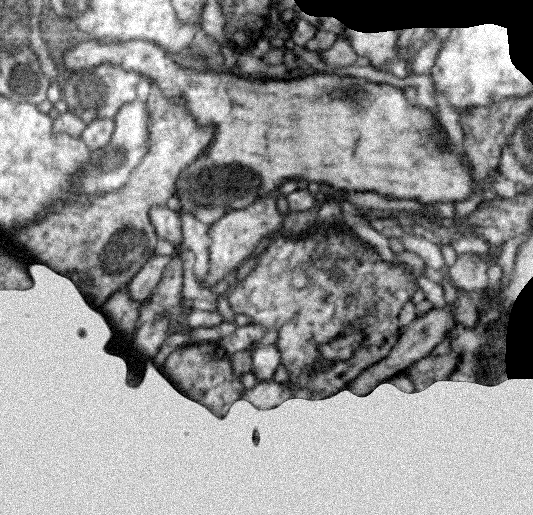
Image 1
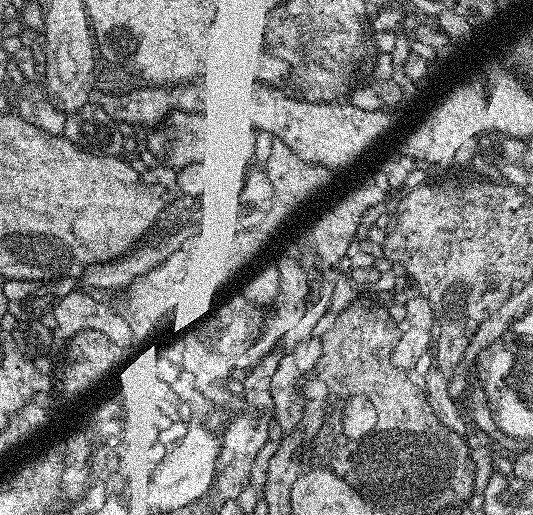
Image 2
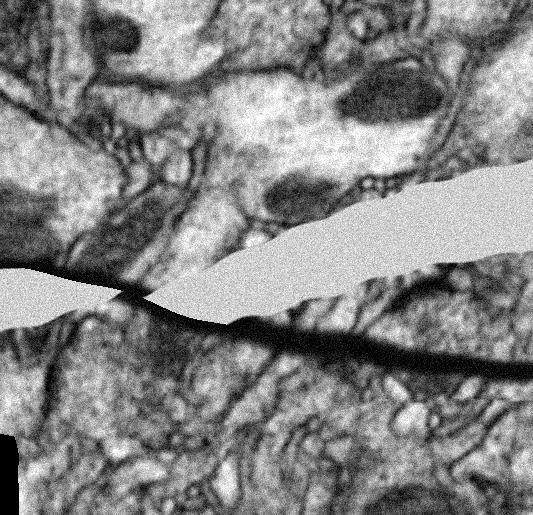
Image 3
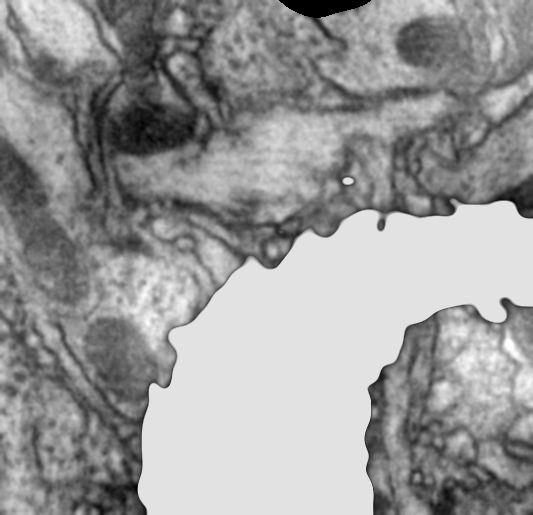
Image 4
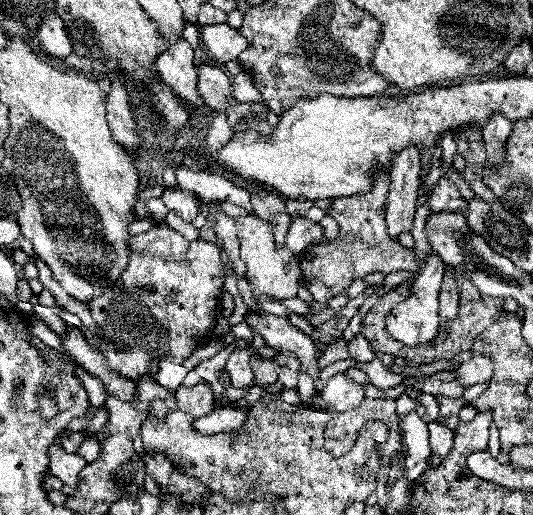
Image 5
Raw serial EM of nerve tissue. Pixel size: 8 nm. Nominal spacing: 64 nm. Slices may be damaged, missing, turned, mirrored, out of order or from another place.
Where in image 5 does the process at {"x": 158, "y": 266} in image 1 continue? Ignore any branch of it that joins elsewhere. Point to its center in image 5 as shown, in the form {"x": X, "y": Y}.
{"x": 341, "y": 394}

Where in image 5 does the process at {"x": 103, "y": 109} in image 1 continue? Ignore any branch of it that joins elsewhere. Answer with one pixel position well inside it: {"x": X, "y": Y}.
{"x": 404, "y": 166}

